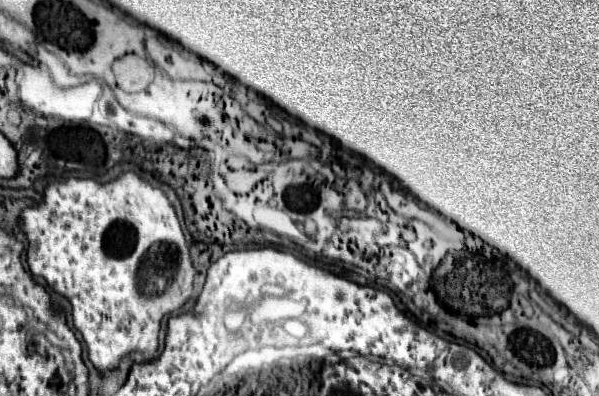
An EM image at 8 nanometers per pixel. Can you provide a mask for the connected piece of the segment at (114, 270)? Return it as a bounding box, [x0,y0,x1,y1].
[19,170,195,374]

